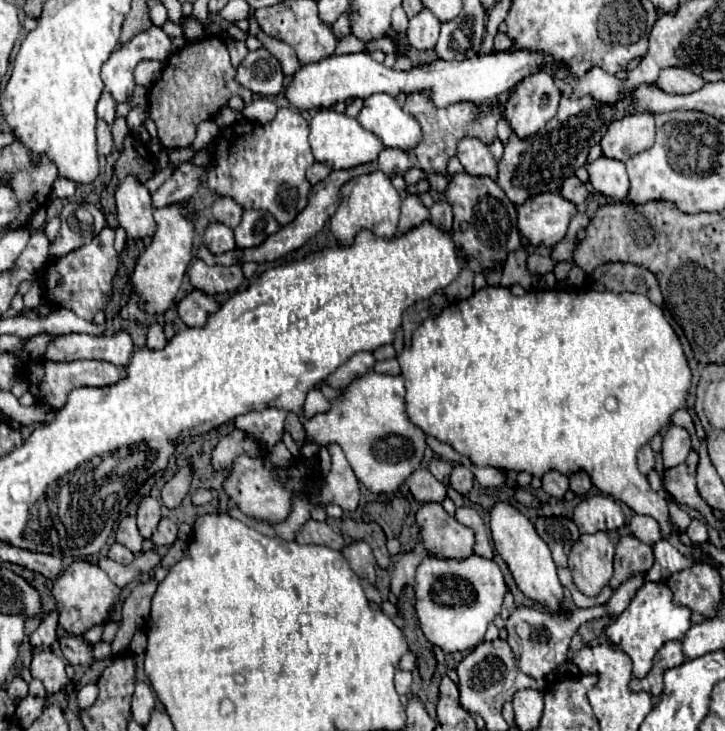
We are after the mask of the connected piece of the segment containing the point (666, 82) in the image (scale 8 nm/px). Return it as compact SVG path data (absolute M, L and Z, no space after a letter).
M666 67L660 71L656 85L666 91L666 93L694 93L704 85L704 79L700 79L696 73L688 69L678 69L678 67Z

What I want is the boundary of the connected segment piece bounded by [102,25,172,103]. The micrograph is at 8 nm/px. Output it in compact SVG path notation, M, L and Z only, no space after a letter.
M152 25L148 31L138 33L130 43L118 47L102 67L104 89L116 103L128 103L134 91L134 67L144 59L166 61L172 55L172 39L162 27Z

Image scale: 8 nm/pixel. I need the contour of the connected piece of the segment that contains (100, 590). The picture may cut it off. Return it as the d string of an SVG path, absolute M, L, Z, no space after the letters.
M74 561L56 581L54 585L54 597L56 597L56 609L60 613L60 627L66 629L72 635L86 633L96 623L108 621L110 605L116 603L120 595L120 589L110 581L110 577L94 563L88 561Z

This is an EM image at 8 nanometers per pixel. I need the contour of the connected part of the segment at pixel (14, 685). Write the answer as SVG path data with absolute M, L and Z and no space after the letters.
M14 677L12 681L10 681L10 685L8 685L8 695L14 699L14 701L20 701L20 699L24 699L26 695L28 695L28 683L22 679L22 677Z

